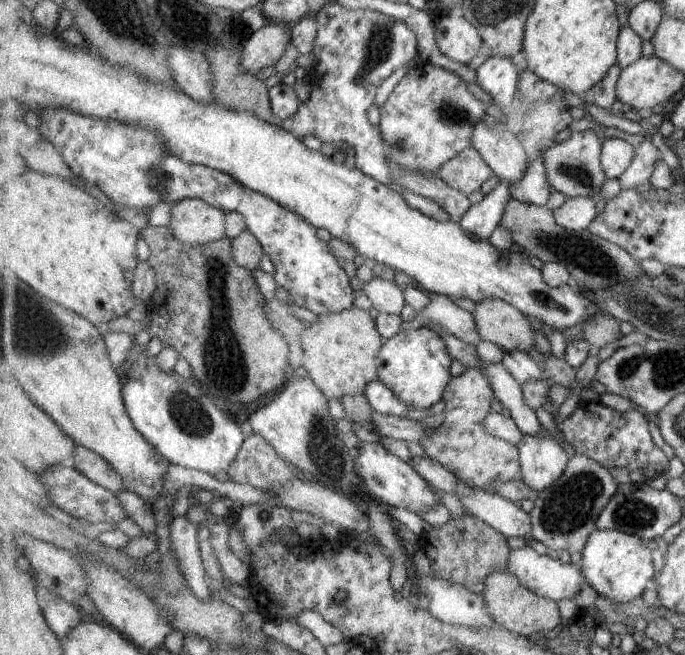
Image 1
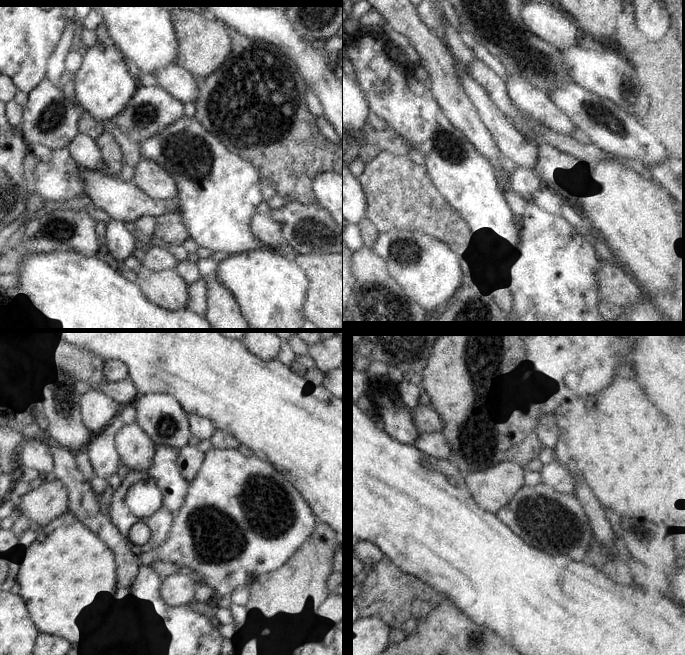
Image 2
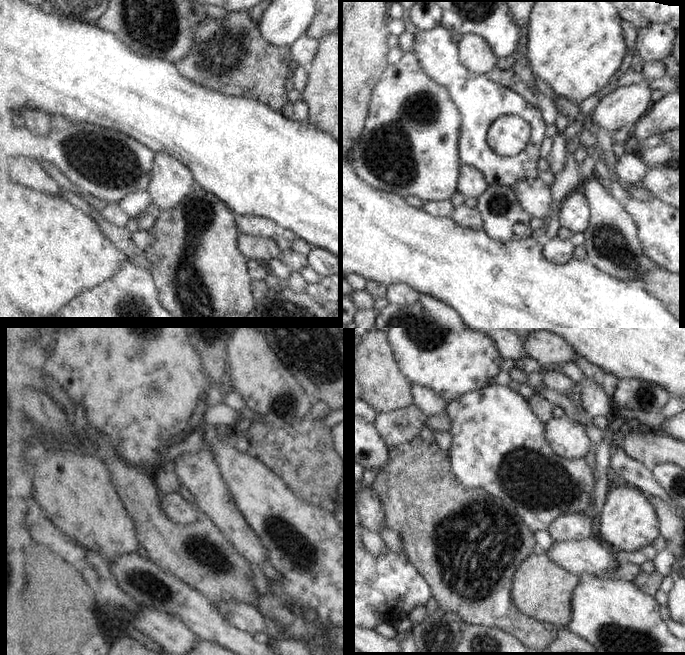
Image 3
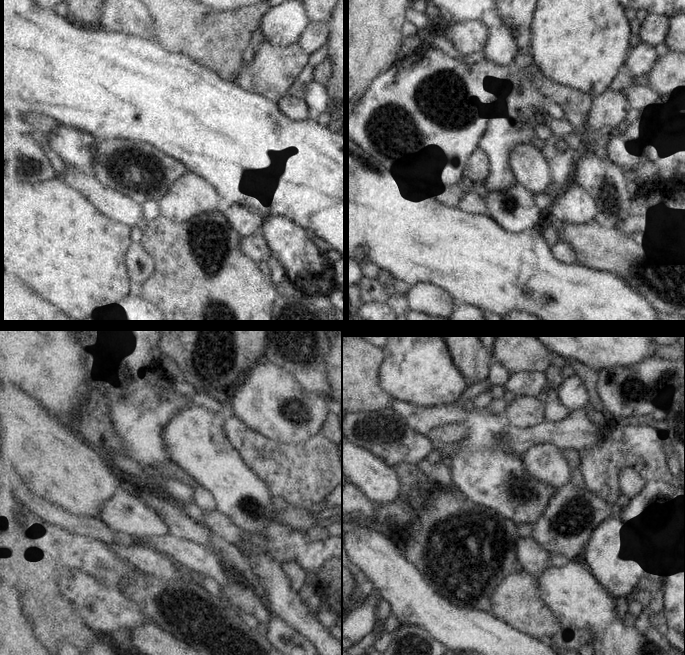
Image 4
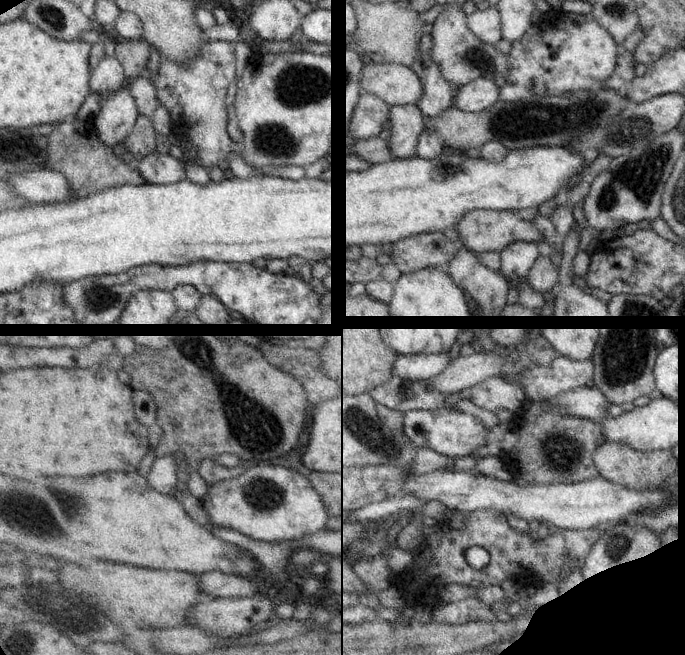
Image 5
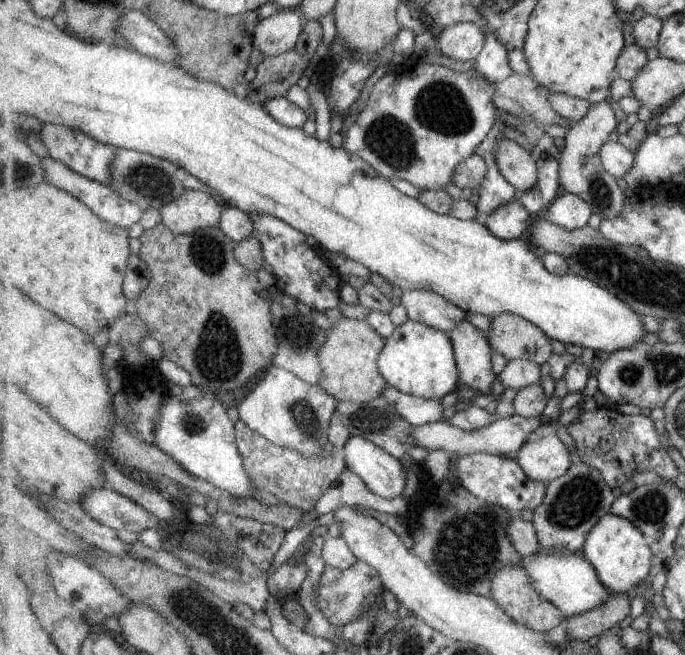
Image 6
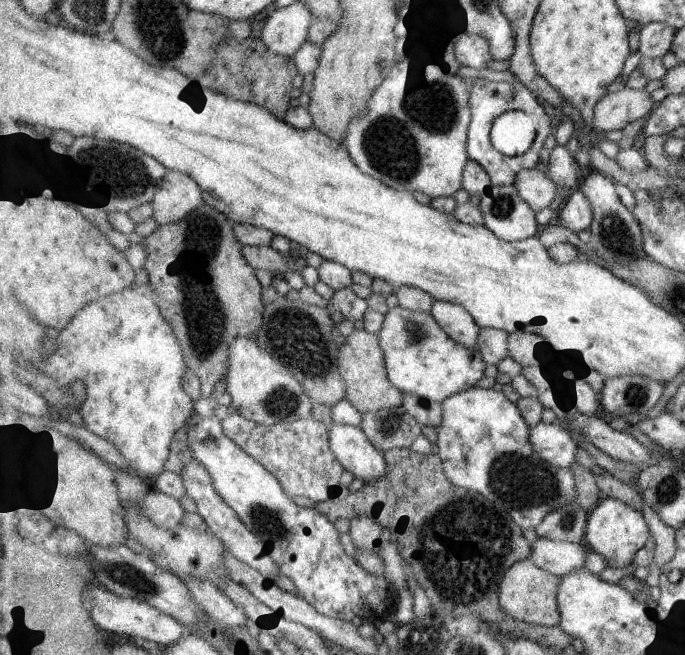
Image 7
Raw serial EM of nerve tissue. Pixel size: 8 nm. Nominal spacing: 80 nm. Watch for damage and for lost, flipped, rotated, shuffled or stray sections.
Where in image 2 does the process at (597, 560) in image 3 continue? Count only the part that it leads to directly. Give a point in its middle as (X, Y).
(177, 82)

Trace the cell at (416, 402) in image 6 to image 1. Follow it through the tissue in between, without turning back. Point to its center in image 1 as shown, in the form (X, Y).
(383, 400)

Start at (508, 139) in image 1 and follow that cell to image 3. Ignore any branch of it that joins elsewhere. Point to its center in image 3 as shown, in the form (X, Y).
(535, 195)

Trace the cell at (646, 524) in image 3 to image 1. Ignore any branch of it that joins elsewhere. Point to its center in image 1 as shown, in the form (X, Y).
(620, 566)

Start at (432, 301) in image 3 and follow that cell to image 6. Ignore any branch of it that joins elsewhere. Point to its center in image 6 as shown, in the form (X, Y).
(474, 351)

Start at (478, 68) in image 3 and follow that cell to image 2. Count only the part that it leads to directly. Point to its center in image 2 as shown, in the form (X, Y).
(177, 589)

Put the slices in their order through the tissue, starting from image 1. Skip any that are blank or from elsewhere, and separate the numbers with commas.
1, 5, 6, 4, 2, 7, 3

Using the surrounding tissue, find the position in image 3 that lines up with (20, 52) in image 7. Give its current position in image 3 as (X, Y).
(15, 41)

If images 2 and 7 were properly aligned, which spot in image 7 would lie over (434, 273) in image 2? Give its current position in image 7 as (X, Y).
(256, 389)

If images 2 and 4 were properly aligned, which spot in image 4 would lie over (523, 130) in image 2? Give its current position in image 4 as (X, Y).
(188, 547)

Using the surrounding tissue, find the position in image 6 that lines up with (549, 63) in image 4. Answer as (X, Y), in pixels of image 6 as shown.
(543, 71)

